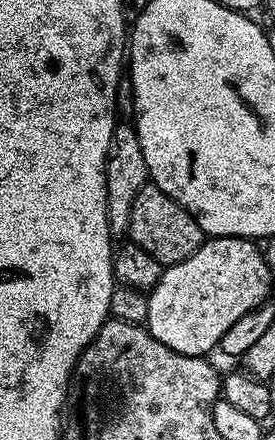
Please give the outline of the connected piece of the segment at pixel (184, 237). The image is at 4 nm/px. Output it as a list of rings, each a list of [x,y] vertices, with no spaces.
[[[152,182],[145,184],[143,190],[135,194],[135,206],[131,206],[127,236],[132,243],[143,246],[143,250],[147,250],[147,254],[151,254],[151,258],[158,260],[163,266],[178,264],[191,258],[191,254],[195,254],[195,250],[199,250],[199,246],[207,239],[192,214],[179,206],[179,202],[163,194],[163,190],[159,190],[159,186]]]

